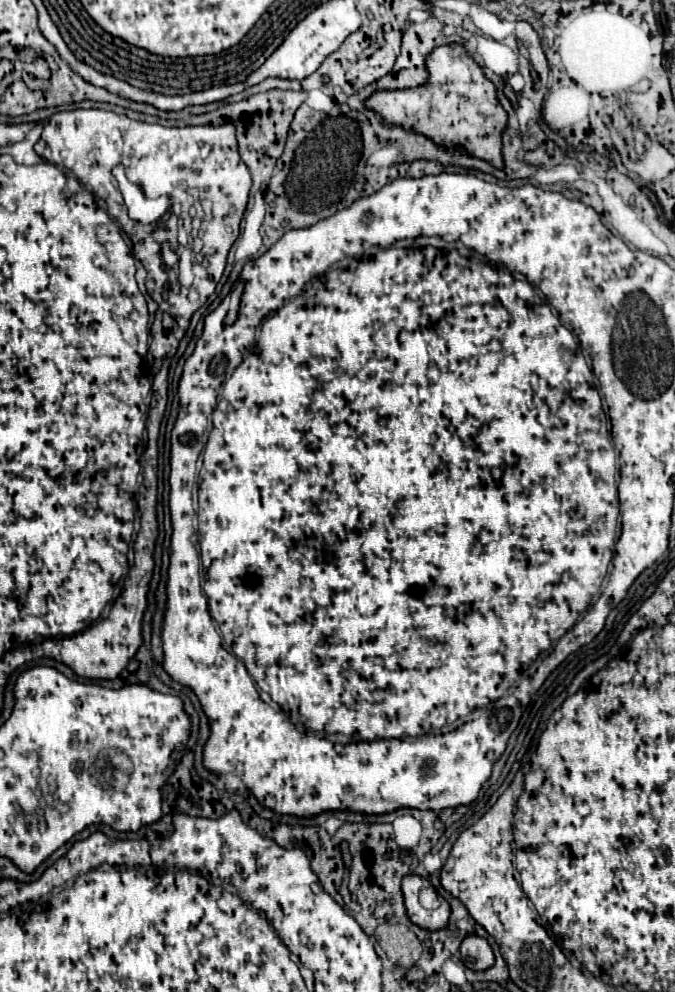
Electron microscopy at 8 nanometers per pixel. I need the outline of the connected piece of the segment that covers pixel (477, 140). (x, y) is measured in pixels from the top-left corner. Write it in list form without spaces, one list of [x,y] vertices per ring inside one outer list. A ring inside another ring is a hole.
[[[460,44],[440,46],[428,58],[430,84],[426,88],[374,92],[366,104],[380,114],[386,124],[414,128],[444,146],[464,146],[476,158],[502,168],[502,128],[506,128],[506,110],[496,100],[494,84],[482,74],[480,66]]]

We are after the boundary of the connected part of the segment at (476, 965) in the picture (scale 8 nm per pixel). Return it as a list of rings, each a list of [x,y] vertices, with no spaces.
[[[474,934],[464,938],[460,946],[460,954],[462,954],[464,966],[470,970],[486,970],[494,964],[494,954],[490,944],[486,942],[486,938],[480,938]]]

